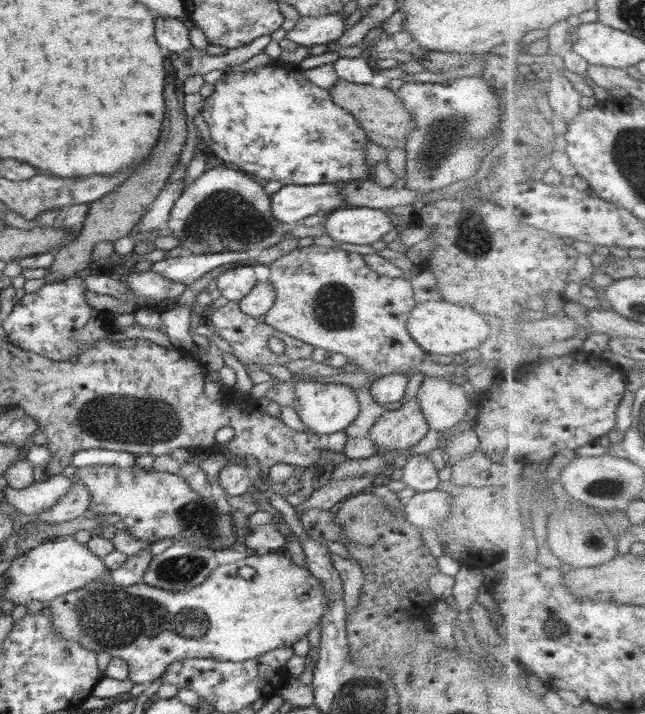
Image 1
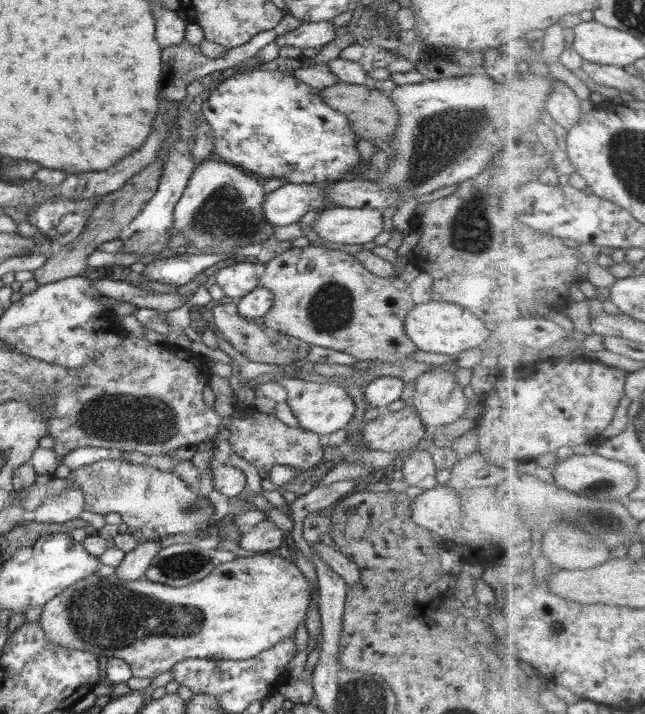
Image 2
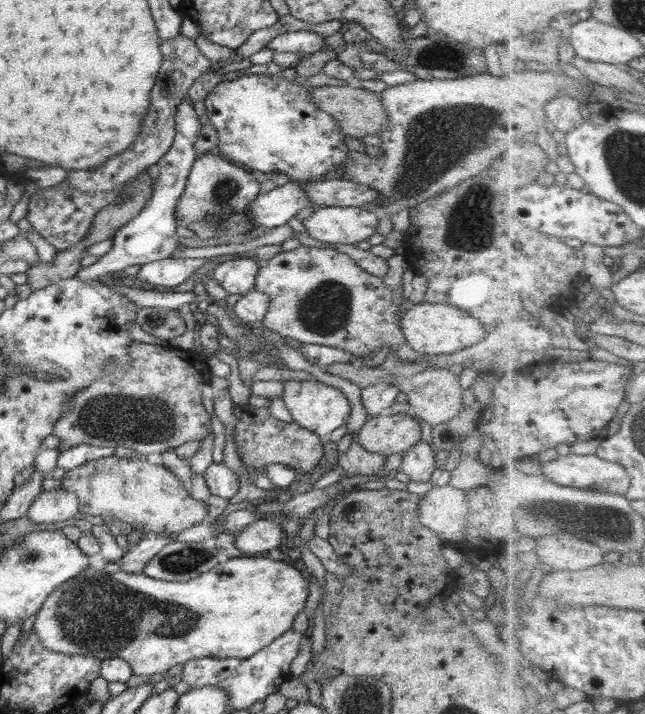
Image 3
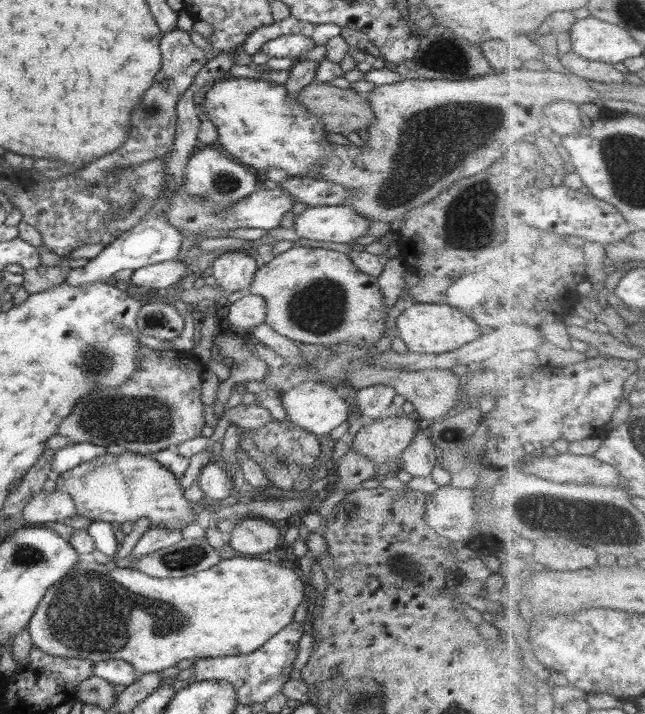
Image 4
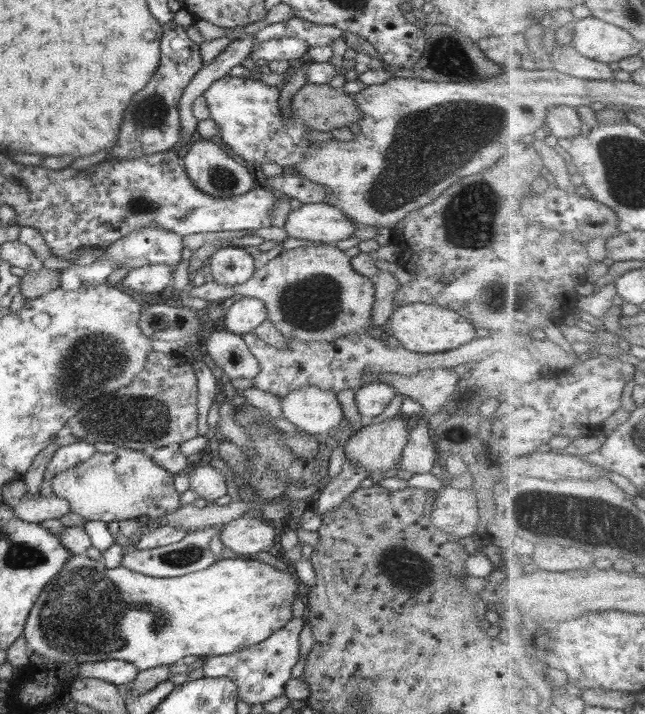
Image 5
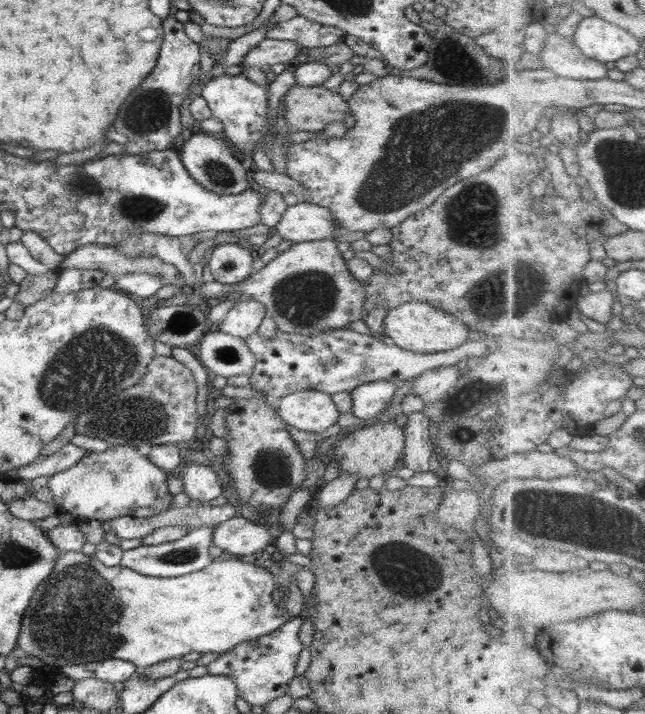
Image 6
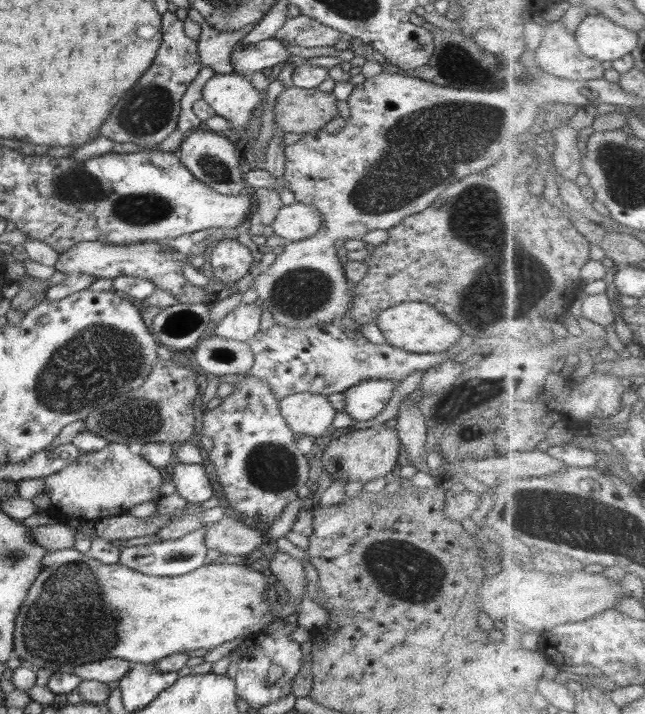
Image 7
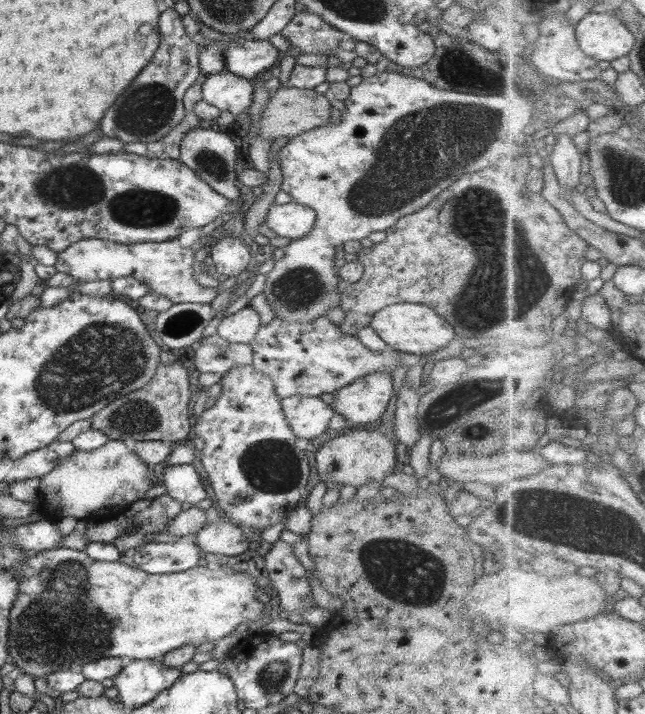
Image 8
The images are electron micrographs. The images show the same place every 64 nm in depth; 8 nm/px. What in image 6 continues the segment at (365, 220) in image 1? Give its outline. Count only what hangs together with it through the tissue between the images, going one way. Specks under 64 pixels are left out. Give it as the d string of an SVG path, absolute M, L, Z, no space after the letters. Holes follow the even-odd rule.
M306 201L288 206L274 230L282 238L295 243L335 238L342 234L336 231L338 223L332 211Z

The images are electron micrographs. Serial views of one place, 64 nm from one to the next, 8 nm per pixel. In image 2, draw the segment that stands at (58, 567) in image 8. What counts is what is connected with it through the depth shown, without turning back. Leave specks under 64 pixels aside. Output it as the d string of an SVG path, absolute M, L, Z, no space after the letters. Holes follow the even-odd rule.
M278 553L236 557L215 566L206 578L181 588L158 584L148 578L118 580L115 573L106 578L97 571L46 602L38 623L42 623L42 631L52 643L125 660L136 678L155 678L188 658L254 658L295 634L296 628L306 620L314 592L318 589L304 577L295 562Z

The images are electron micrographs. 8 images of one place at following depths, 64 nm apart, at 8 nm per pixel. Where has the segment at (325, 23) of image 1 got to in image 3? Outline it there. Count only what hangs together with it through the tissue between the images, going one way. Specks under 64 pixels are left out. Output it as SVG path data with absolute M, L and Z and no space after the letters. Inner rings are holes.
M296 31L287 32L276 36L268 42L267 46L273 52L305 52L315 53L324 48L326 40L316 31Z

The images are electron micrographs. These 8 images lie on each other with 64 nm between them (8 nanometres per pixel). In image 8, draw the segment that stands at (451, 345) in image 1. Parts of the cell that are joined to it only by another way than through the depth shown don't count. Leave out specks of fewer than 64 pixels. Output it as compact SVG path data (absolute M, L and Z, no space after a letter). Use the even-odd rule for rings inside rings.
M397 303L375 313L369 325L387 347L410 355L430 356L456 339L457 333L433 308L422 304Z

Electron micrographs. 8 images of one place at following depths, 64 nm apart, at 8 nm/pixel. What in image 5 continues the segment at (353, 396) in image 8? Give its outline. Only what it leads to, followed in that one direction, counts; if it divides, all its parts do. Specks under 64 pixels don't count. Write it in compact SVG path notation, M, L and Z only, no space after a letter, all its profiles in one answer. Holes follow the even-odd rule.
M372 382L362 385L356 390L355 402L363 418L378 416L384 412L397 393L392 386L382 382Z

